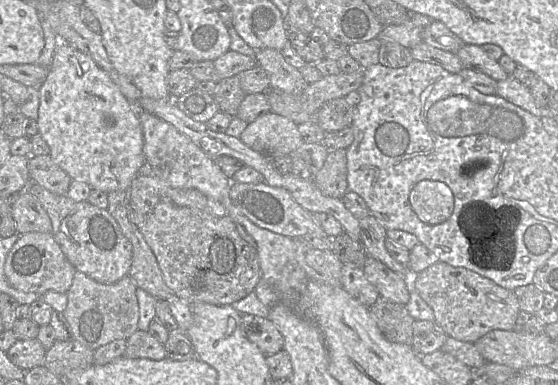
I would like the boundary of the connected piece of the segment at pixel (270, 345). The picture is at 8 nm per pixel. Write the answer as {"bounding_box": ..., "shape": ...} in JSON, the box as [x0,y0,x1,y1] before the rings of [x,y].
{"bounding_box":[241,314,284,356],"shape":[[[241,314],[241,326],[246,338],[266,356],[276,354],[284,348],[284,337],[268,318]]]}

